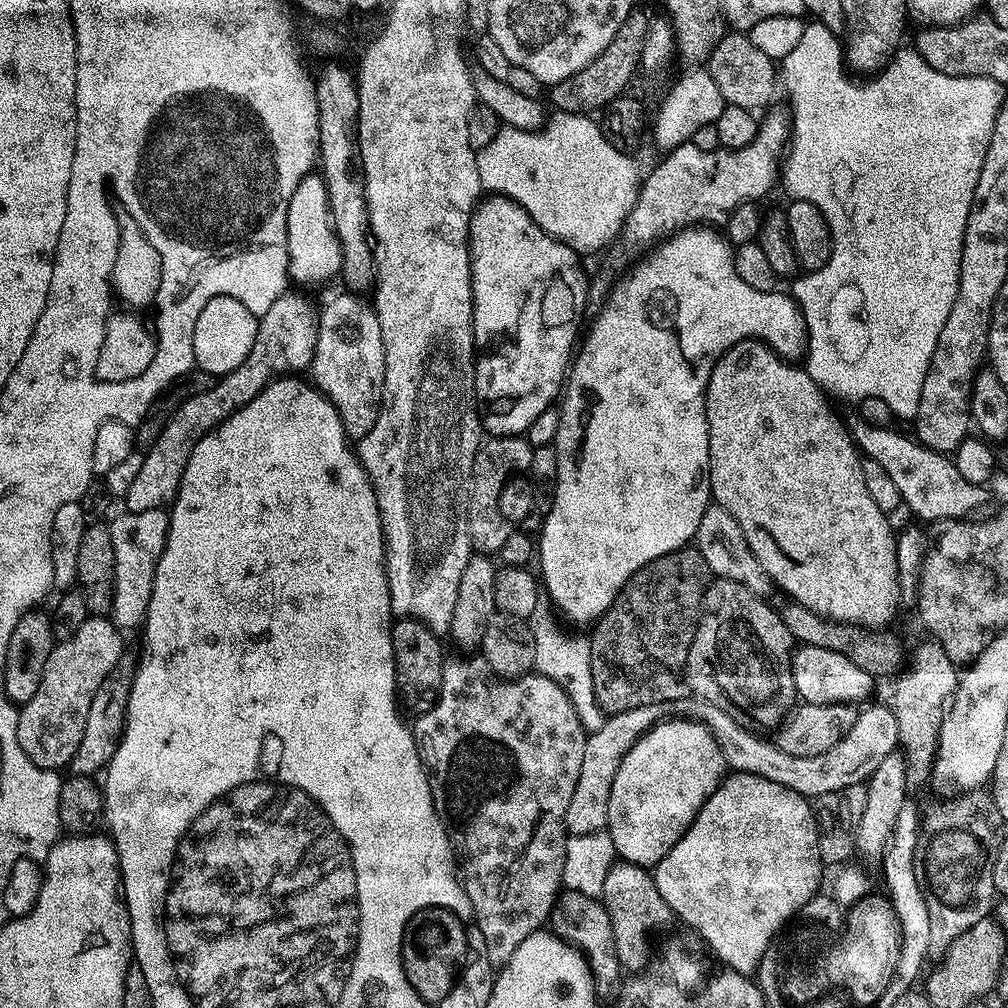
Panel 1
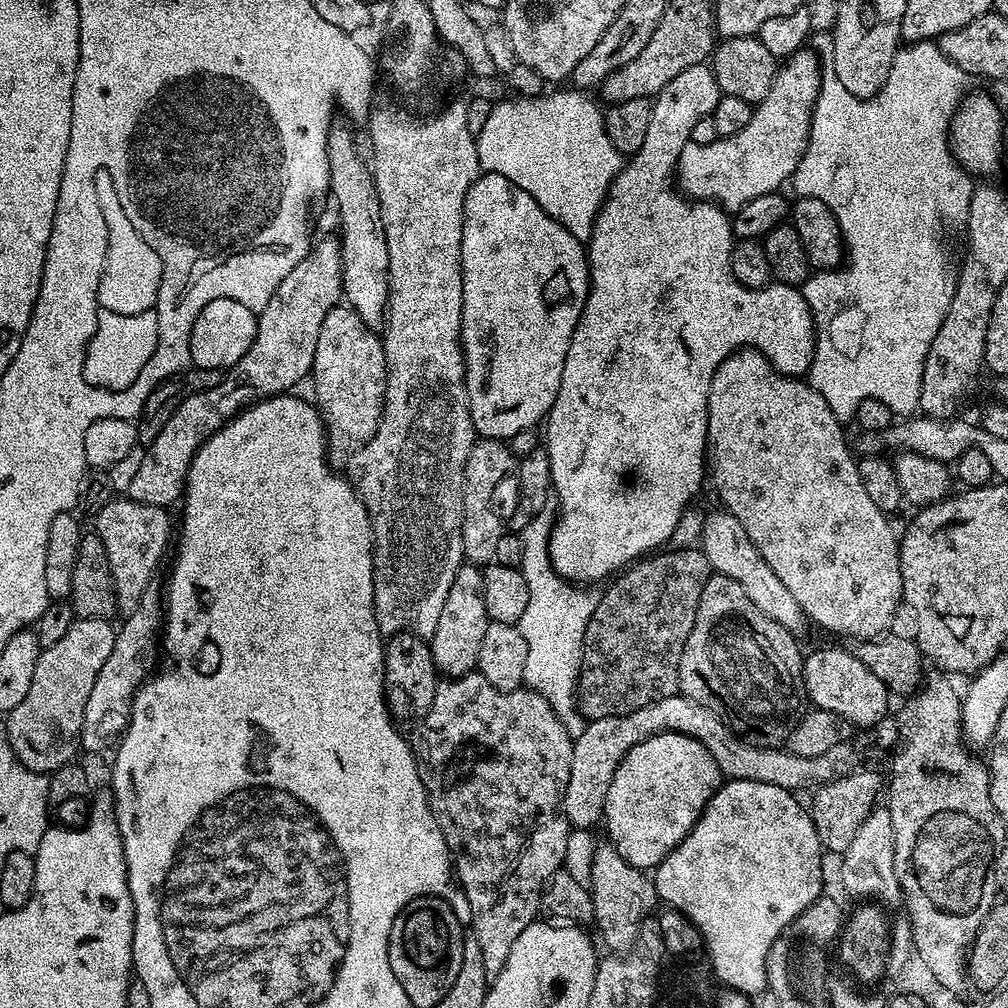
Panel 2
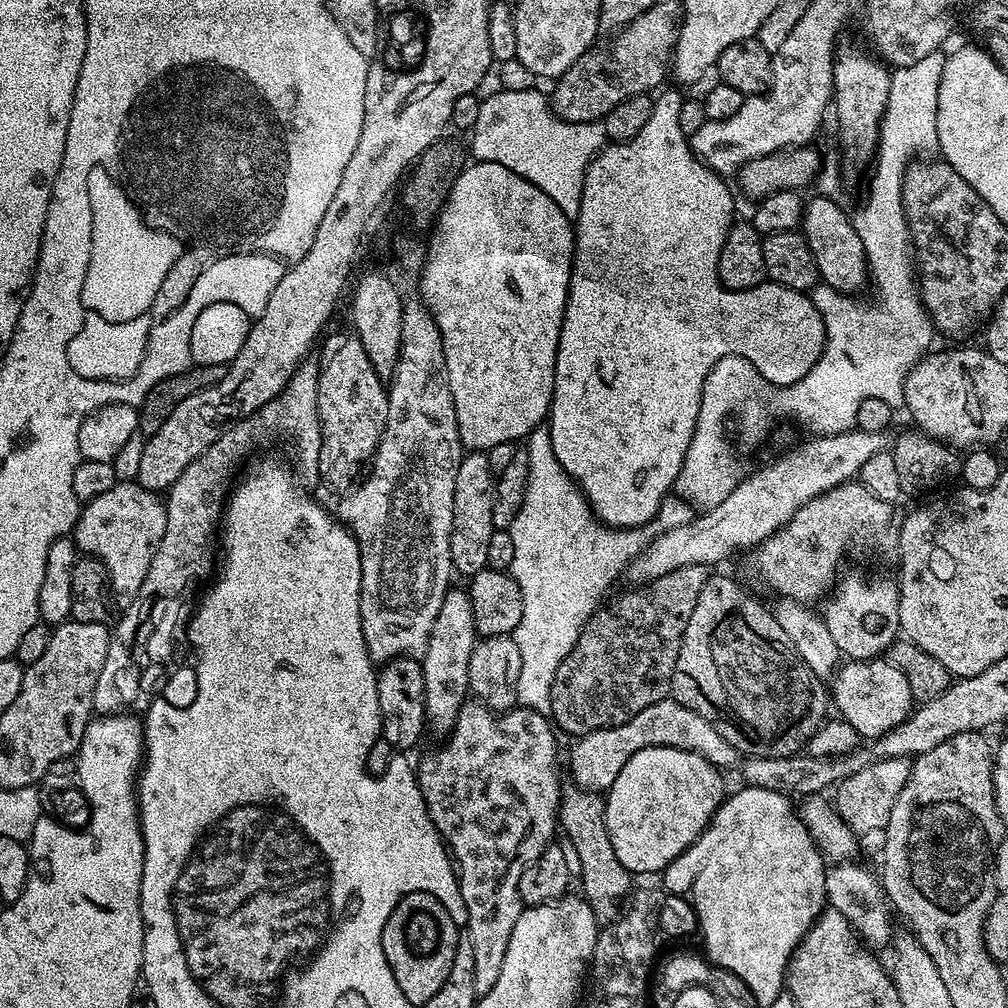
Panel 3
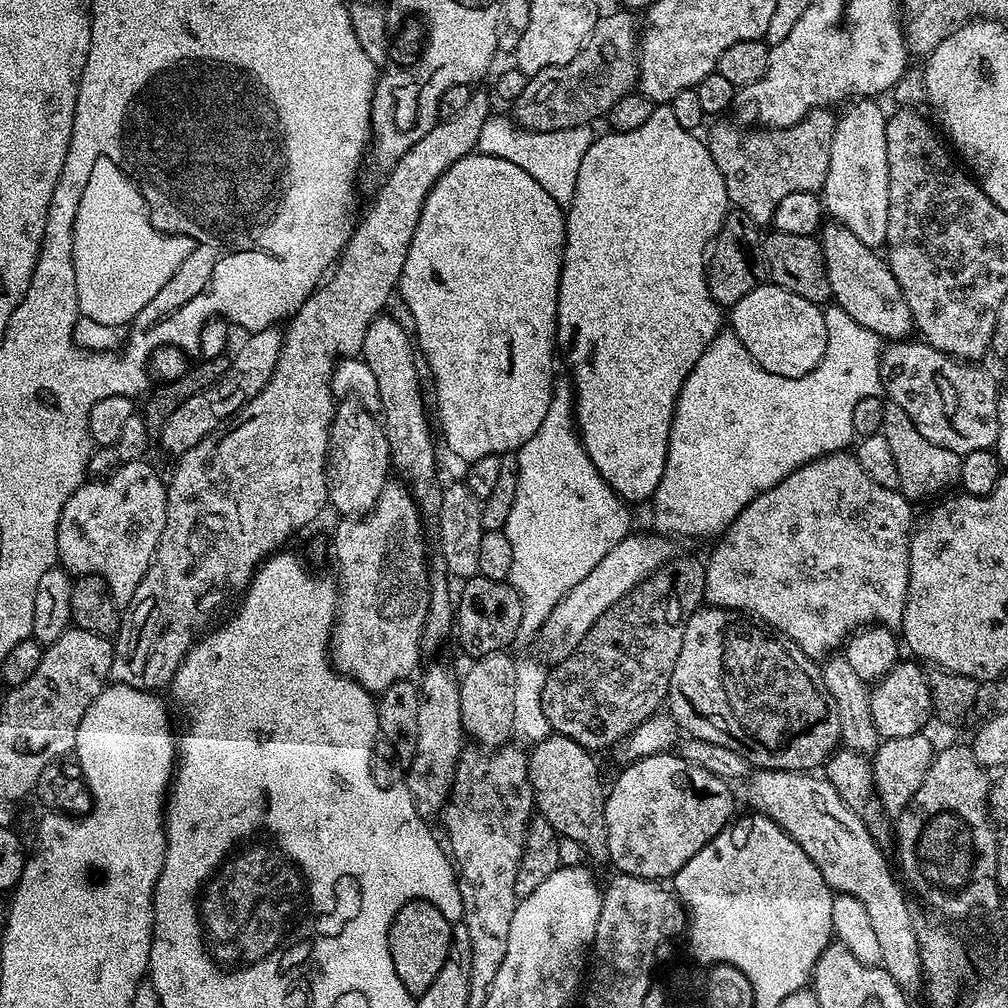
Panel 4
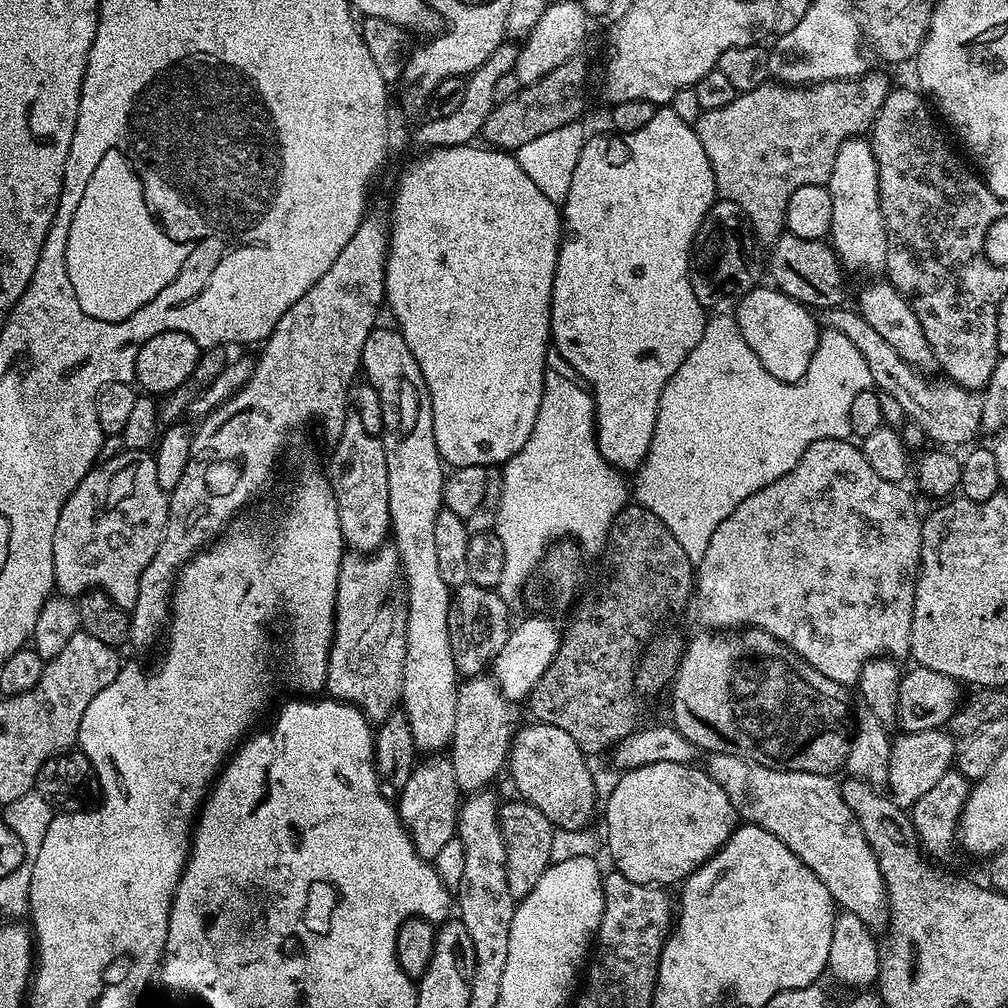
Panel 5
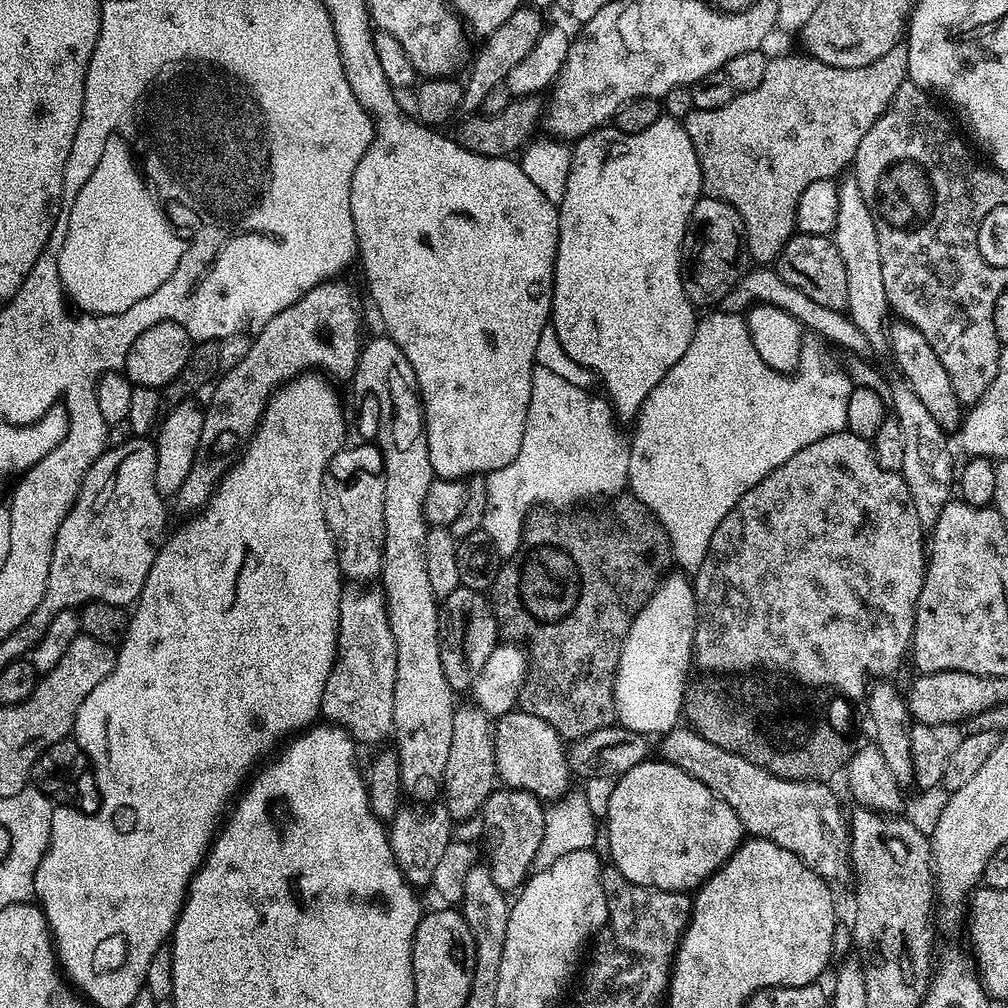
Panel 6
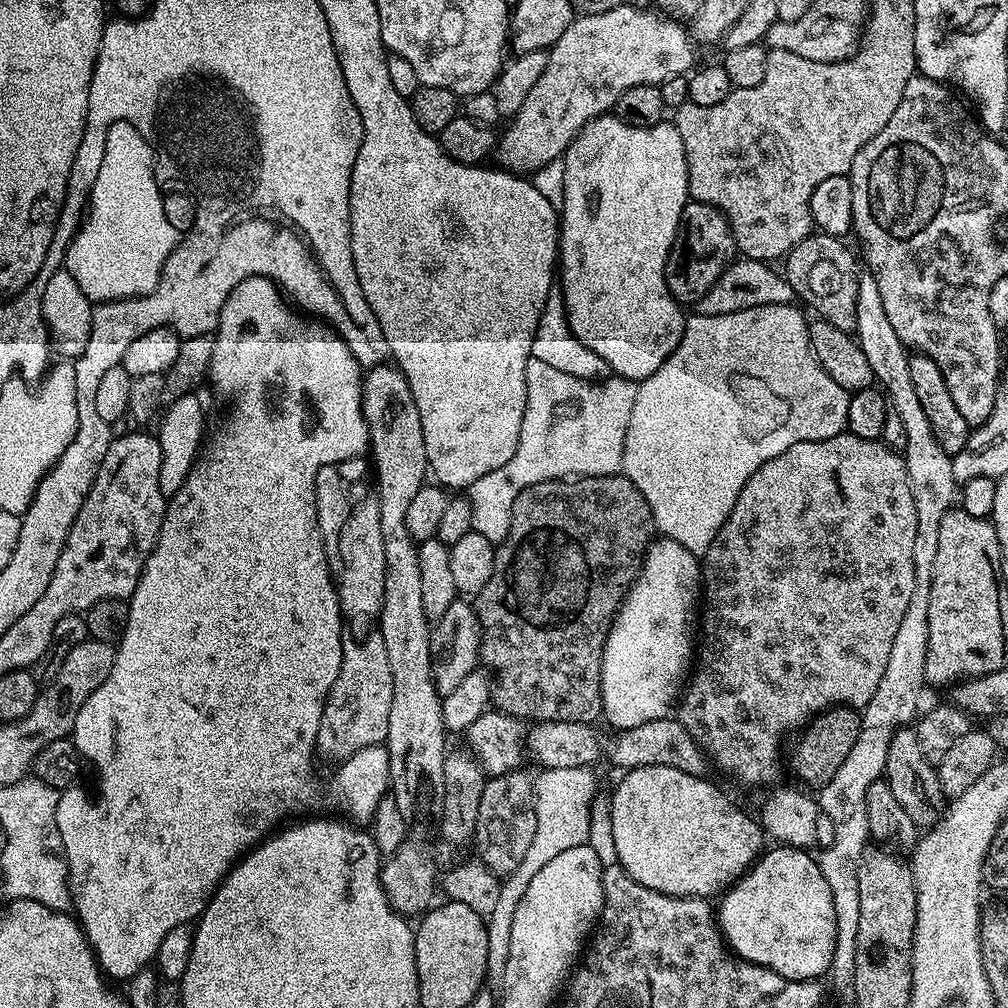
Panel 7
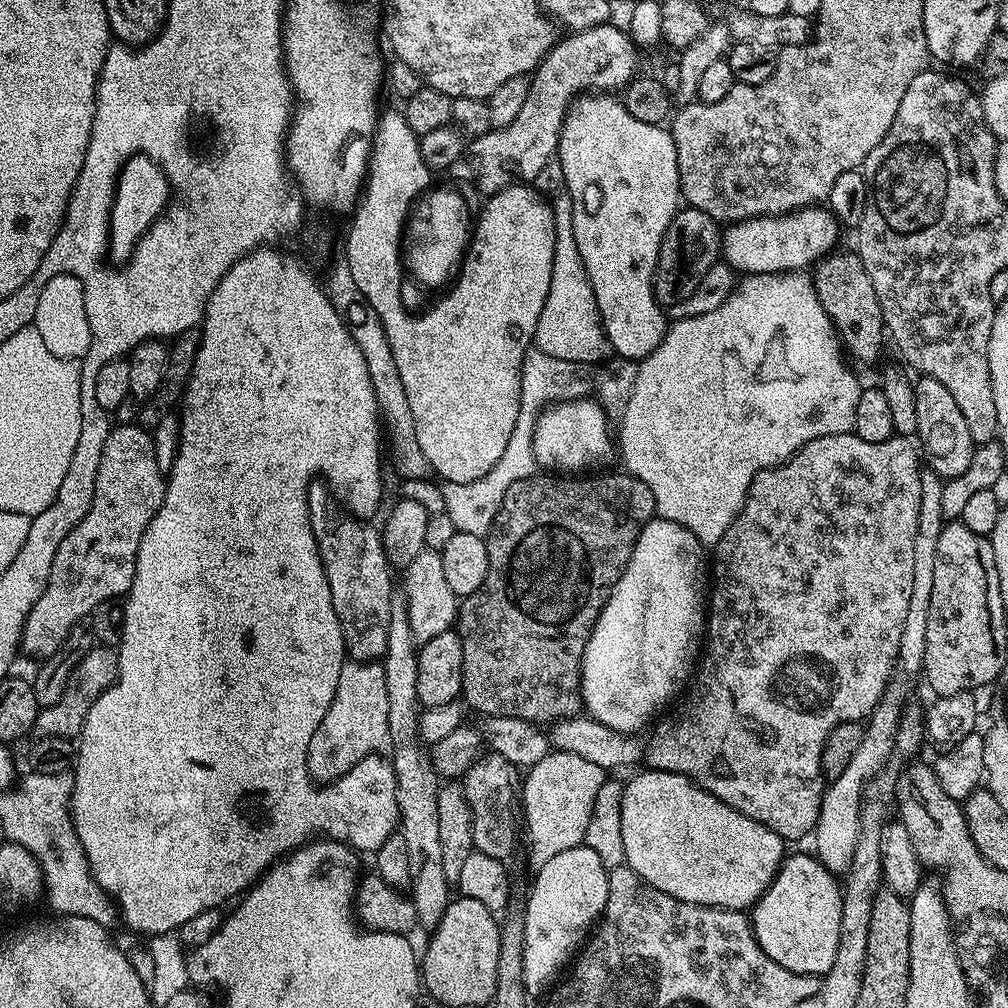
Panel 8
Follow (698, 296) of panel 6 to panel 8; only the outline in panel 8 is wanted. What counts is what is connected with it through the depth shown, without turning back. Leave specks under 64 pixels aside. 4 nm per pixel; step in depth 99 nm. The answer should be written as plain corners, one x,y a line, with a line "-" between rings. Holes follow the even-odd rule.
685,207
677,211
670,222
666,234
662,238
660,257
656,263
656,301
661,306
671,306
682,302
682,298
690,298
698,282
706,275
706,270
714,266
722,256
722,228
710,214
702,214
702,210

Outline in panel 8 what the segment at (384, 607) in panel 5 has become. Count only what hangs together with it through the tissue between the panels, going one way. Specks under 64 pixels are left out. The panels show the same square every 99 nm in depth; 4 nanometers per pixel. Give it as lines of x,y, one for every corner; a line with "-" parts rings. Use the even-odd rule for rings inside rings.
349,659
342,666
334,702
326,710
326,718
318,722
318,730
310,738
308,747
308,772
317,782
336,782
356,768
371,752
389,743
388,699
384,666
380,662
361,662

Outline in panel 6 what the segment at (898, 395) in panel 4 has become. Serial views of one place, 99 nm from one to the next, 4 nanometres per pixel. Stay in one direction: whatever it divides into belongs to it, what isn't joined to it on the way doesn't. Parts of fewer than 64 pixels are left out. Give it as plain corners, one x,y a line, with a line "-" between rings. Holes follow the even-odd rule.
749,267
745,271
744,277
724,295
722,308
725,312
740,314
754,304
769,304
770,306
778,306
780,310
786,310
799,322
801,328
809,333
817,332
824,340
833,340
846,351
853,352
851,354
853,357
863,357
869,351
866,334
862,334
862,330
858,330
858,326
848,317
847,311
830,310
830,306
821,306
818,302
814,302
814,298
802,294
802,290
794,290
794,286
790,286
790,282
786,282
780,277
775,267

